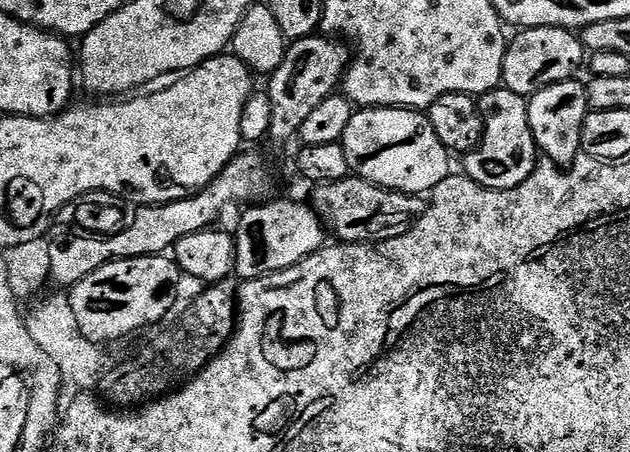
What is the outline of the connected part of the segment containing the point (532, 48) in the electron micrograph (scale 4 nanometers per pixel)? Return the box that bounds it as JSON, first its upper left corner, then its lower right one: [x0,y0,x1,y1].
[502,28,585,98]

